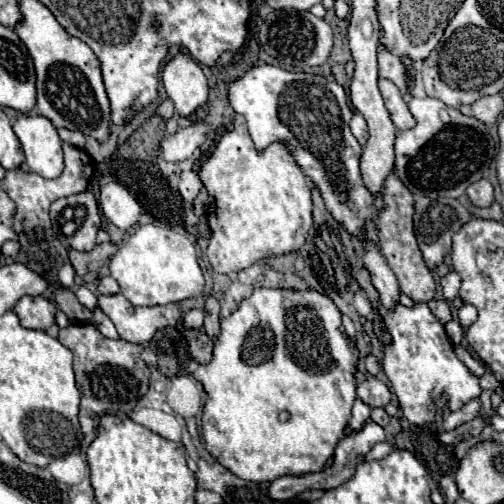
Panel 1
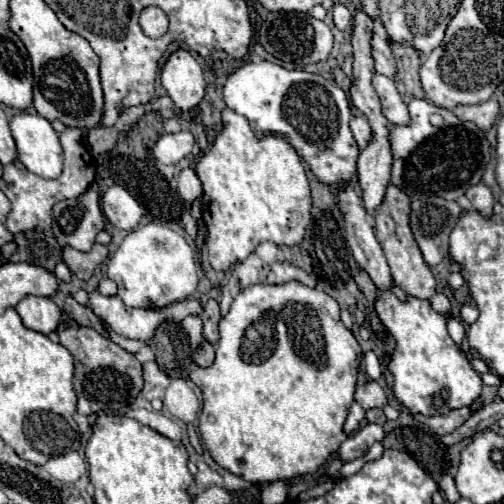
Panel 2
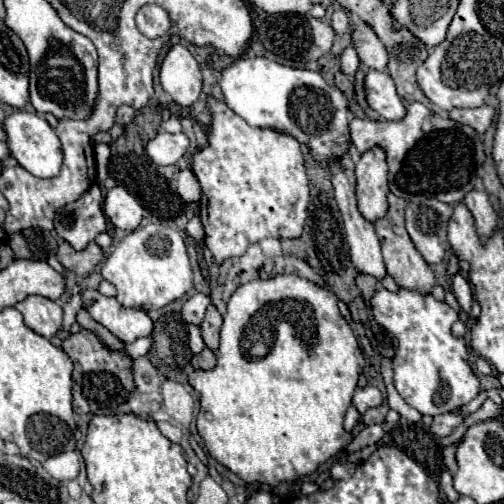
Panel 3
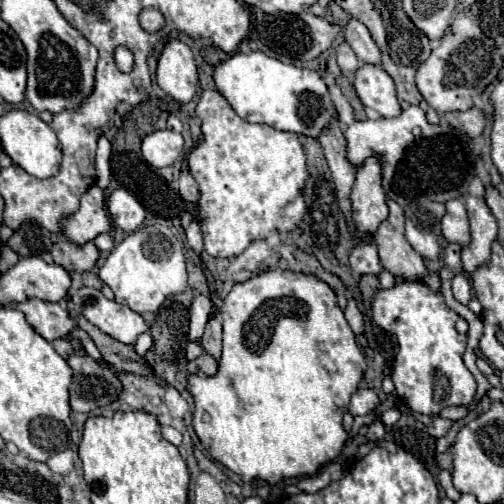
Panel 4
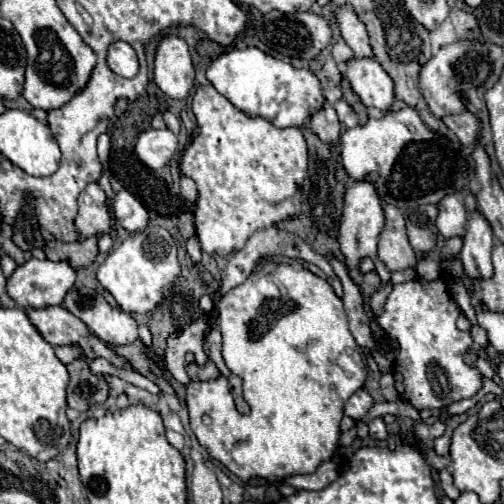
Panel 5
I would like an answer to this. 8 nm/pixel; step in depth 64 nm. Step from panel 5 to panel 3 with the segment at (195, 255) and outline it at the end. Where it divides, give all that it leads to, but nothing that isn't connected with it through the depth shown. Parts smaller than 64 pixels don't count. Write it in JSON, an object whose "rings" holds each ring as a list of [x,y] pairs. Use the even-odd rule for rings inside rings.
{"rings":[[[194,216],[189,220],[186,231],[195,242],[200,242],[204,238],[204,227],[198,216]]]}

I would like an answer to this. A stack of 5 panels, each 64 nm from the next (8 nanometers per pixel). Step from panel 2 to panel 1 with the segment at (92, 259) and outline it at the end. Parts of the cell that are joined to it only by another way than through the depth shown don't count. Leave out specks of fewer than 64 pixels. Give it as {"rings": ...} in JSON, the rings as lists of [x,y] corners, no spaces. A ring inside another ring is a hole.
{"rings":[[[106,242],[106,244],[98,244],[94,246],[90,252],[78,252],[78,250],[70,250],[70,262],[76,270],[76,274],[84,280],[84,282],[94,282],[98,278],[100,268],[116,254],[118,246],[114,242]]]}

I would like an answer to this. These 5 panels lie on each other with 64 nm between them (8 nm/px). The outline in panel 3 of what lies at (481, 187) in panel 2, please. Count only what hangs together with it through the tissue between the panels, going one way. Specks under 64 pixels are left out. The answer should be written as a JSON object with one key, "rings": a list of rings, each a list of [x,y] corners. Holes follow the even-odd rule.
{"rings":[[[470,190],[468,196],[464,198],[464,204],[468,206],[468,210],[474,214],[476,218],[476,228],[478,228],[478,234],[482,236],[482,240],[486,240],[494,230],[496,230],[496,220],[498,220],[498,214],[490,202],[490,196],[488,192],[484,190]]]}

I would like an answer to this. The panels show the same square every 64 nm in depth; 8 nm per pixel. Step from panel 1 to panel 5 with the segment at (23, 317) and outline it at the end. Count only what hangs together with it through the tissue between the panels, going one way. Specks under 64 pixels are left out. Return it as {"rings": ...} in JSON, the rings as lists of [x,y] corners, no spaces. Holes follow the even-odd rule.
{"rings":[[[26,306],[24,310],[30,322],[36,326],[36,330],[42,334],[42,338],[52,346],[80,344],[90,360],[94,360],[96,356],[104,356],[116,368],[128,368],[124,358],[116,356],[104,342],[96,340],[96,336],[90,334],[90,328],[80,318],[72,316],[64,306],[46,306],[46,308]]]}

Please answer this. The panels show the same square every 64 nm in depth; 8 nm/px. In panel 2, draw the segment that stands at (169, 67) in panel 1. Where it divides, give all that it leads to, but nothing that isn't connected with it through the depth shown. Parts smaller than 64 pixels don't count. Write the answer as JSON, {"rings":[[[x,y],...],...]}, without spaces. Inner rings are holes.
{"rings":[[[176,50],[162,68],[162,86],[180,110],[196,108],[206,92],[200,64],[186,50]]]}

